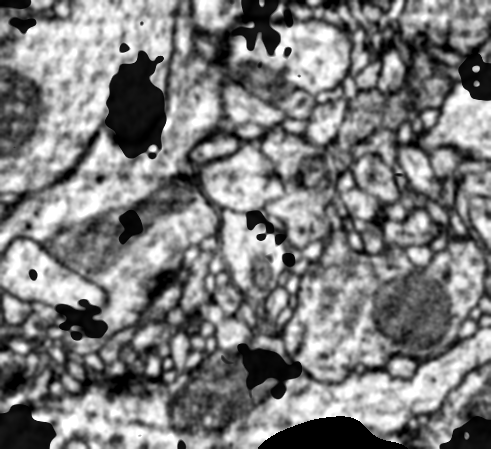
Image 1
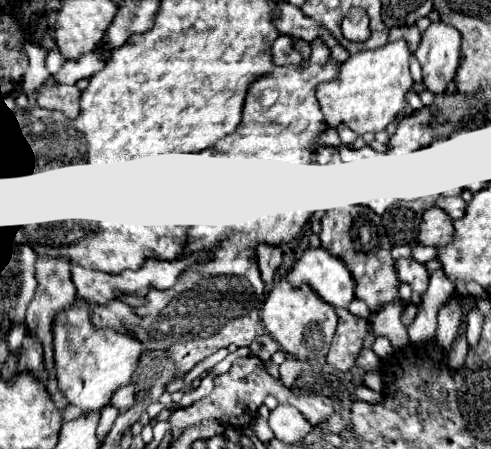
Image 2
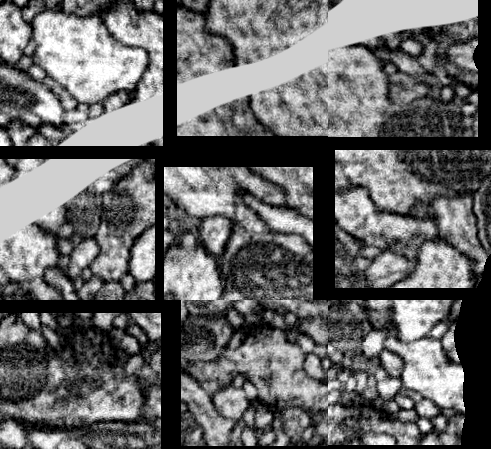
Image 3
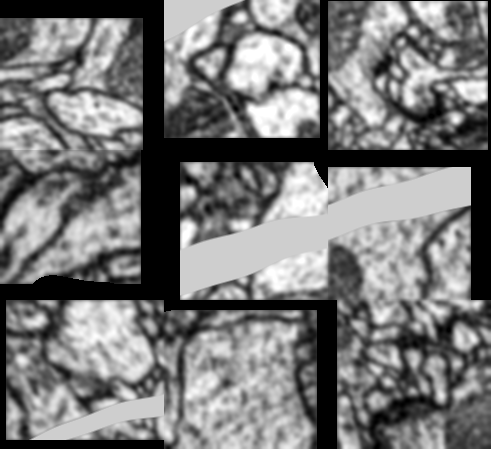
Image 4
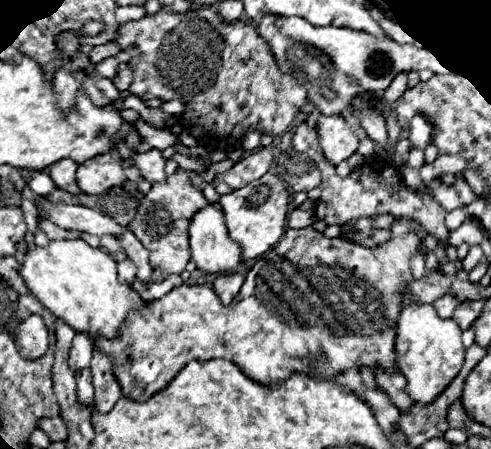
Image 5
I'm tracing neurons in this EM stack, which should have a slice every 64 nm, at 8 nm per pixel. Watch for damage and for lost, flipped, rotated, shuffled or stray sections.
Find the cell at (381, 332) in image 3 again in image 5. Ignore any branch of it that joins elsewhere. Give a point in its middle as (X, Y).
(444, 305)

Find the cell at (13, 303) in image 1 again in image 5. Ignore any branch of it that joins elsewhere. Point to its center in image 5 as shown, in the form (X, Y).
(465, 313)

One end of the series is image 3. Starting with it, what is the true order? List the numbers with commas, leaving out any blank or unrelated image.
3, 2, 5, 4, 1

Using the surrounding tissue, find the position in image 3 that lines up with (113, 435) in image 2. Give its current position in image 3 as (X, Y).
(384, 377)

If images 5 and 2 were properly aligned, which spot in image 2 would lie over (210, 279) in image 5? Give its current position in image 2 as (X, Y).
(291, 249)

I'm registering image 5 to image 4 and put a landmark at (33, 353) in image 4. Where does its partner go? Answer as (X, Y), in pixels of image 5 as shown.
(134, 362)

